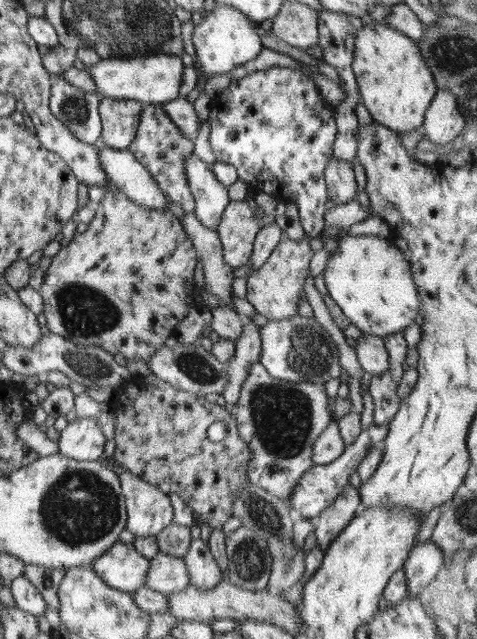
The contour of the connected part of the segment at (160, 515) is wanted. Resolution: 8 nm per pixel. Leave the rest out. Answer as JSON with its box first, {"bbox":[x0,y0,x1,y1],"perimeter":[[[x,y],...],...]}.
{"bbox":[100,460,174,536],"perimeter":[[[116,460],[100,463],[119,477],[125,498],[127,521],[125,529],[136,536],[157,536],[174,521],[174,509],[169,496],[157,486],[133,477]]]}

